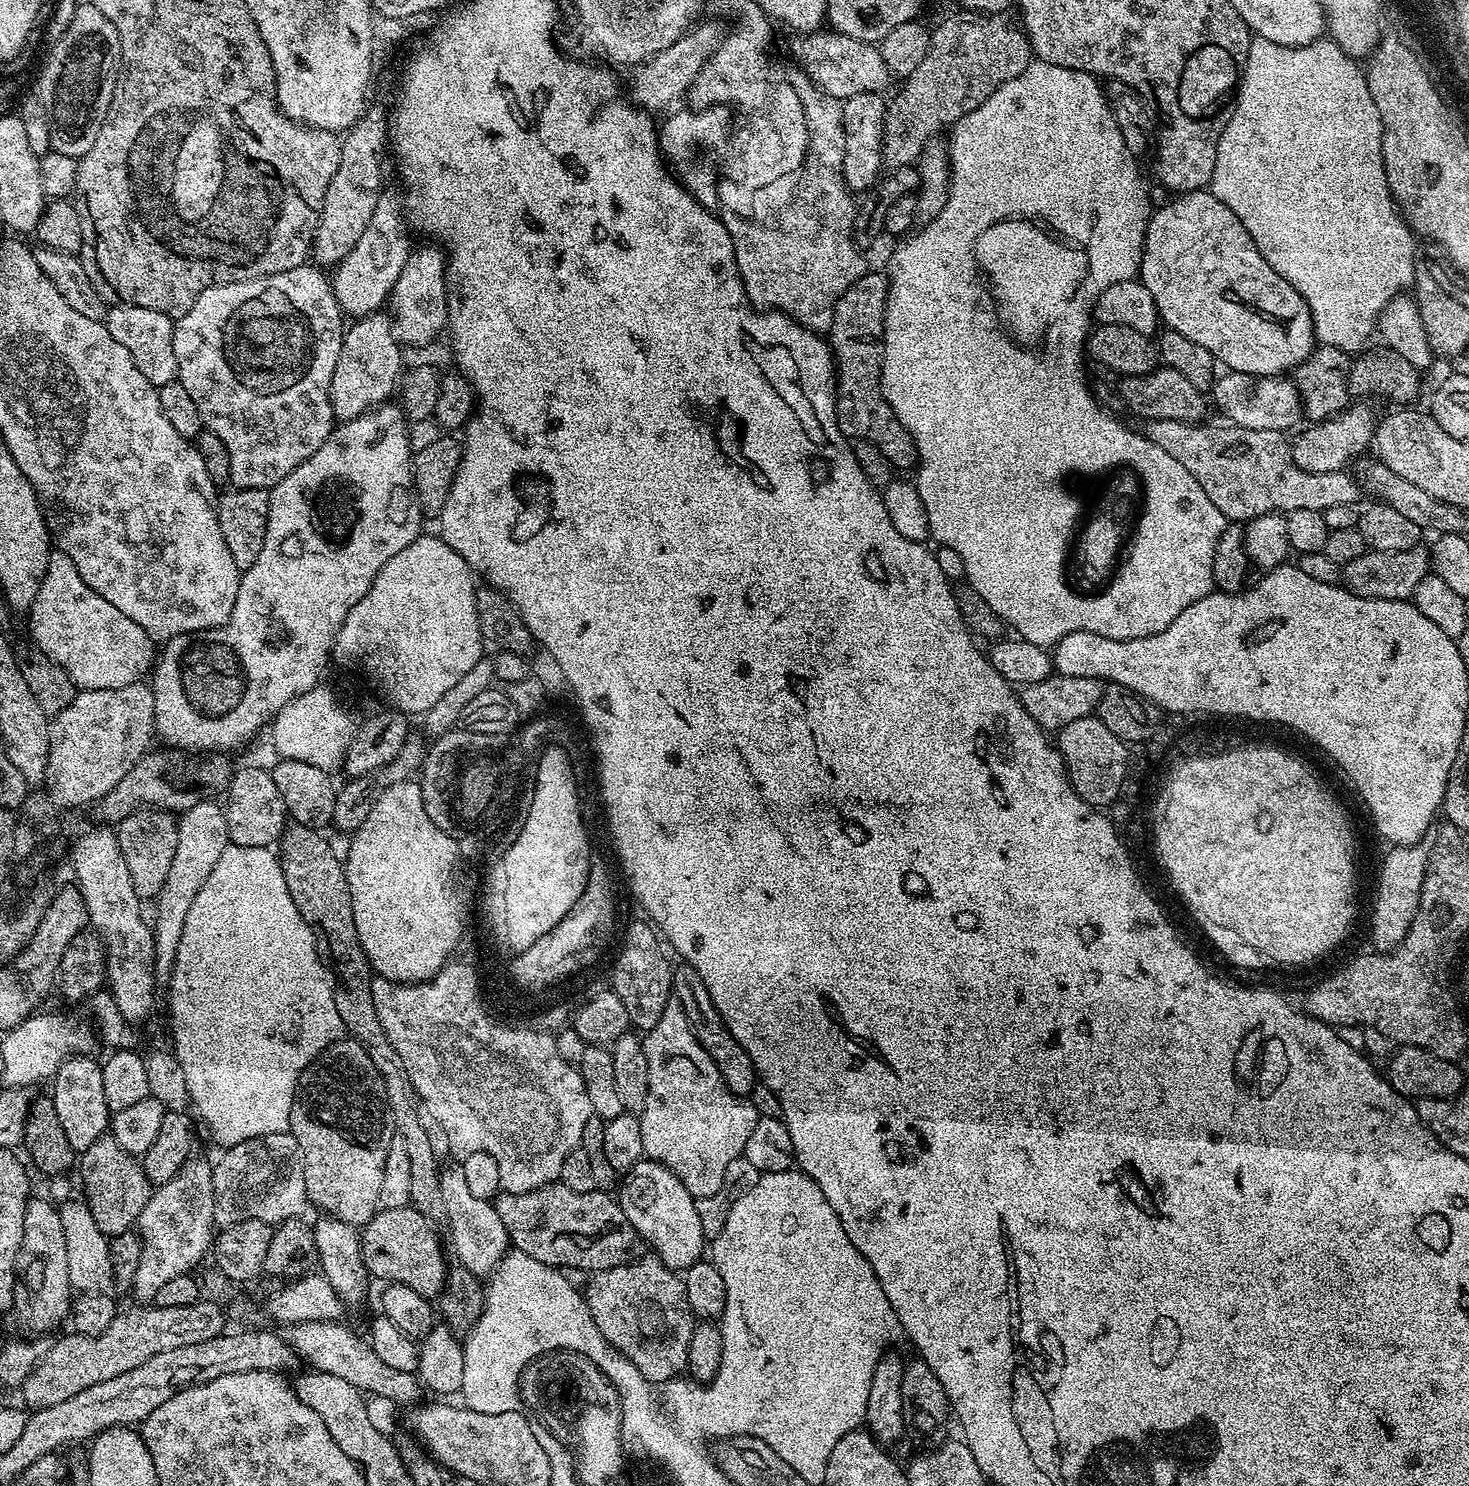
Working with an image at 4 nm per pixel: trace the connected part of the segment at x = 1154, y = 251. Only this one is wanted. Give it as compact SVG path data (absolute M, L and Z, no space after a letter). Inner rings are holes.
M1210 190L1186 192L1177 195L1172 198L1169 204L1164 204L1161 208L1159 205L1153 211L1152 217L1148 220L1148 229L1144 239L1144 253L1140 259L1138 279L1141 284L1146 286L1146 290L1150 290L1150 294L1153 295L1154 302L1160 311L1161 321L1171 331L1182 334L1185 338L1191 338L1193 342L1198 342L1198 346L1202 346L1205 350L1210 350L1213 358L1223 365L1225 369L1241 372L1242 374L1254 374L1255 376L1288 374L1295 370L1317 347L1318 341L1314 330L1314 322L1312 321L1310 306L1306 302L1306 298L1302 298L1302 294L1290 282L1286 282L1286 278L1282 278L1282 274L1278 274L1272 269L1270 262L1266 262L1266 258L1262 256L1258 246L1250 238L1246 226L1242 226L1242 222L1238 222L1234 210L1230 210L1230 206L1218 202L1218 198L1214 198L1214 194Z

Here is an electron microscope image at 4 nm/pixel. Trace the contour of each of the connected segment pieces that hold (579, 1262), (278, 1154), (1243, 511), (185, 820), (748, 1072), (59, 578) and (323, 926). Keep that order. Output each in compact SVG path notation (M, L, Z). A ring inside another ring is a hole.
M556 1182L548 1184L537 1192L526 1194L510 1194L504 1192L495 1197L498 1218L508 1228L510 1244L513 1249L524 1251L539 1262L551 1264L561 1270L579 1270L585 1274L595 1274L602 1270L610 1270L619 1264L627 1264L633 1259L632 1251L638 1245L638 1237L634 1226L630 1226L630 1218L622 1214L619 1199L608 1192L579 1192L570 1190L565 1184Z
M291 1131L278 1134L266 1134L258 1138L250 1138L241 1144L227 1149L220 1161L215 1161L212 1169L214 1178L214 1218L217 1225L231 1226L247 1220L257 1220L273 1226L303 1217L304 1207L309 1207L310 1201L306 1194L306 1174L302 1150Z
M1170 418L1146 420L1142 435L1162 446L1170 458L1178 458L1206 490L1206 498L1222 510L1225 521L1247 522L1262 514L1294 510L1325 512L1330 506L1346 506L1359 501L1360 488L1347 471L1310 474L1292 457L1289 437L1278 430L1250 430L1220 424L1174 422Z
M207 799L179 813L178 846L174 850L174 863L166 873L162 890L154 897L156 920L151 921L151 926L156 955L156 982L160 986L171 985L178 942L182 942L182 926L186 926L186 914L190 914L190 906L194 906L194 898L198 898L202 882L210 878L210 870L214 870L218 858L222 858L222 850L230 847L224 808L212 803L211 799Z
M683 962L677 963L672 970L672 990L674 998L682 1006L682 1010L686 1010L686 1018L690 1018L690 1026L694 1030L698 1042L704 1047L706 1054L710 1054L714 1066L718 1066L718 1074L722 1074L725 1086L736 1096L751 1097L754 1086L758 1083L754 1062L750 1058L750 1054L746 1054L746 1050L742 1050L742 1046L738 1046L734 1034L730 1034L730 1030L724 1019L718 1014L714 1002L710 1002L710 990L706 990L706 982L702 982L702 978L698 978L698 970L694 970L694 966Z
M52 550L48 553L46 562L46 574L42 578L42 586L38 586L38 595L34 597L32 607L26 613L28 619L28 628L32 631L30 636L31 643L37 644L66 674L70 674L72 683L80 690L114 690L122 686L141 683L153 671L154 661L158 656L157 645L134 622L134 618L126 618L118 606L110 606L102 594L94 594L86 582L82 582L82 574L78 574L78 566L70 562L66 554L58 550Z
M295 822L289 823L280 835L278 855L282 874L286 878L286 890L290 890L294 906L298 906L298 914L306 918L306 926L310 926L316 939L320 960L332 975L334 1006L338 1006L338 1018L342 1018L344 1031L360 1043L366 1054L370 1054L374 1070L378 1070L378 1074L382 1074L384 1079L392 1127L395 1135L403 1140L410 1162L411 1207L417 1208L433 1225L443 1225L446 1221L446 1202L442 1202L438 1157L426 1134L428 1126L425 1117L420 1117L421 1105L414 1090L414 1082L410 1082L410 1074L406 1074L406 1066L402 1066L398 1050L390 1046L386 1030L382 1030L378 1010L374 1006L372 962L366 958L364 944L358 942L356 914L350 902L346 864L334 858L328 836L323 831Z

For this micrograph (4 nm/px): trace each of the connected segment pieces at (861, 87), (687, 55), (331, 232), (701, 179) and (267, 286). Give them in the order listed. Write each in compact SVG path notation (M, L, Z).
M821 30L791 37L792 56L797 68L801 68L819 88L838 101L845 101L854 94L883 93L890 81L890 73L882 62L882 54L875 43L855 40L840 32Z
M698 24L680 36L678 42L674 42L674 46L654 54L633 71L636 73L632 76L633 97L631 96L631 99L639 107L656 114L659 108L674 103L679 96L683 97L687 93L688 87L692 85L692 79L699 74L702 65L720 49L722 32L720 33L719 26Z
M369 107L365 111L363 117L356 121L351 128L348 129L346 135L340 141L340 157L338 158L338 170L334 170L334 178L330 178L330 186L326 186L326 198L322 202L322 214L320 215L320 221L316 227L316 236L312 239L312 250L311 255L316 256L315 263L320 266L329 264L329 266L335 266L346 258L346 254L350 254L350 250L354 250L354 246L358 246L358 238L362 238L362 233L366 230L366 226L370 226L370 218L374 218L374 210L378 206L380 201L380 194L382 189L385 187L384 184L384 152L386 156L386 149L390 144L390 124L386 119L386 112L383 112L380 108Z
M711 104L708 108L687 107L659 125L660 150L684 189L701 206L712 210L718 204L716 167L720 164L720 155L728 148L728 127L732 124L734 112L722 104Z
M305 262L289 272L279 272L273 276L260 276L256 280L243 280L210 286L198 294L194 306L186 310L176 321L174 330L174 358L178 362L176 375L182 386L186 386L190 398L198 405L198 414L204 420L204 427L209 432L218 434L226 451L230 453L230 484L232 488L267 488L271 490L286 474L294 471L299 464L306 462L322 442L331 434L334 427L332 403L330 402L330 386L334 378L334 366L338 366L338 354L342 350L346 317L340 310L340 303L332 289L331 279L323 276L319 267Z

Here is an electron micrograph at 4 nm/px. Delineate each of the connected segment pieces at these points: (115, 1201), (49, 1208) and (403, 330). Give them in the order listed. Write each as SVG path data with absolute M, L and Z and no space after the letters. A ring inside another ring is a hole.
M105 1134L98 1138L98 1142L94 1142L94 1146L79 1153L78 1172L79 1168L80 1180L84 1183L83 1199L94 1222L98 1222L98 1230L102 1230L109 1238L129 1231L154 1191L154 1185L144 1173L143 1163L126 1150L122 1150L122 1146L114 1142L112 1135Z
M29 1199L26 1206L26 1222L22 1230L20 1252L16 1256L16 1291L12 1293L12 1302L16 1320L25 1328L25 1333L48 1332L60 1319L67 1317L70 1312L72 1287L69 1282L70 1274L66 1274L66 1233L62 1230L62 1218L59 1207L51 1199Z
M417 247L402 266L398 282L394 282L390 297L390 315L396 339L401 345L424 348L432 344L448 327L448 265L439 247Z

